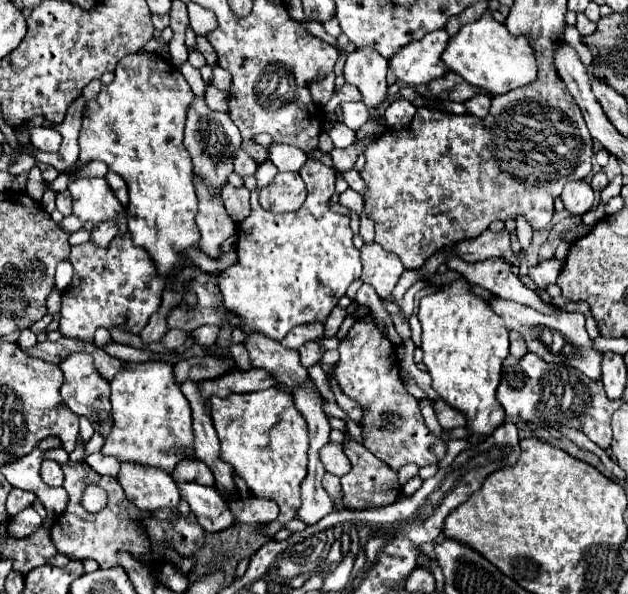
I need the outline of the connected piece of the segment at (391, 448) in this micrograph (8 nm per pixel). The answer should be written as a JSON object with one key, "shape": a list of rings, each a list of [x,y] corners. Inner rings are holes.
{"shape":[[[361,321],[349,329],[347,337],[339,345],[339,353],[341,359],[333,367],[333,375],[339,381],[341,391],[363,409],[363,419],[359,421],[363,445],[393,471],[407,463],[415,463],[417,467],[437,465],[447,453],[447,443],[427,429],[419,401],[405,391],[391,341],[383,337],[371,321]]]}

